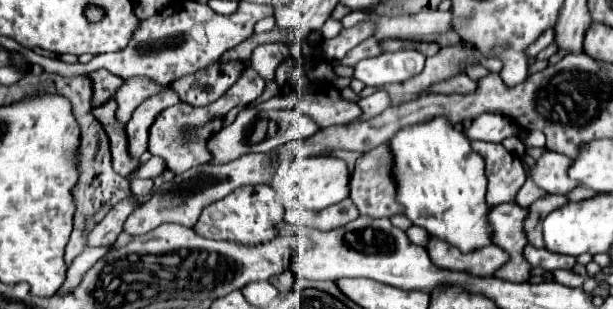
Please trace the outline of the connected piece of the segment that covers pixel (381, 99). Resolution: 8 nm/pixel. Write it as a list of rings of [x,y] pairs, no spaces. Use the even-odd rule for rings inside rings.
[[[378,91],[378,93],[374,93],[374,95],[366,97],[366,99],[360,99],[358,105],[364,111],[364,115],[358,121],[366,121],[366,119],[372,119],[374,115],[380,115],[386,107],[390,107],[390,99],[388,99],[388,95],[384,91]]]

